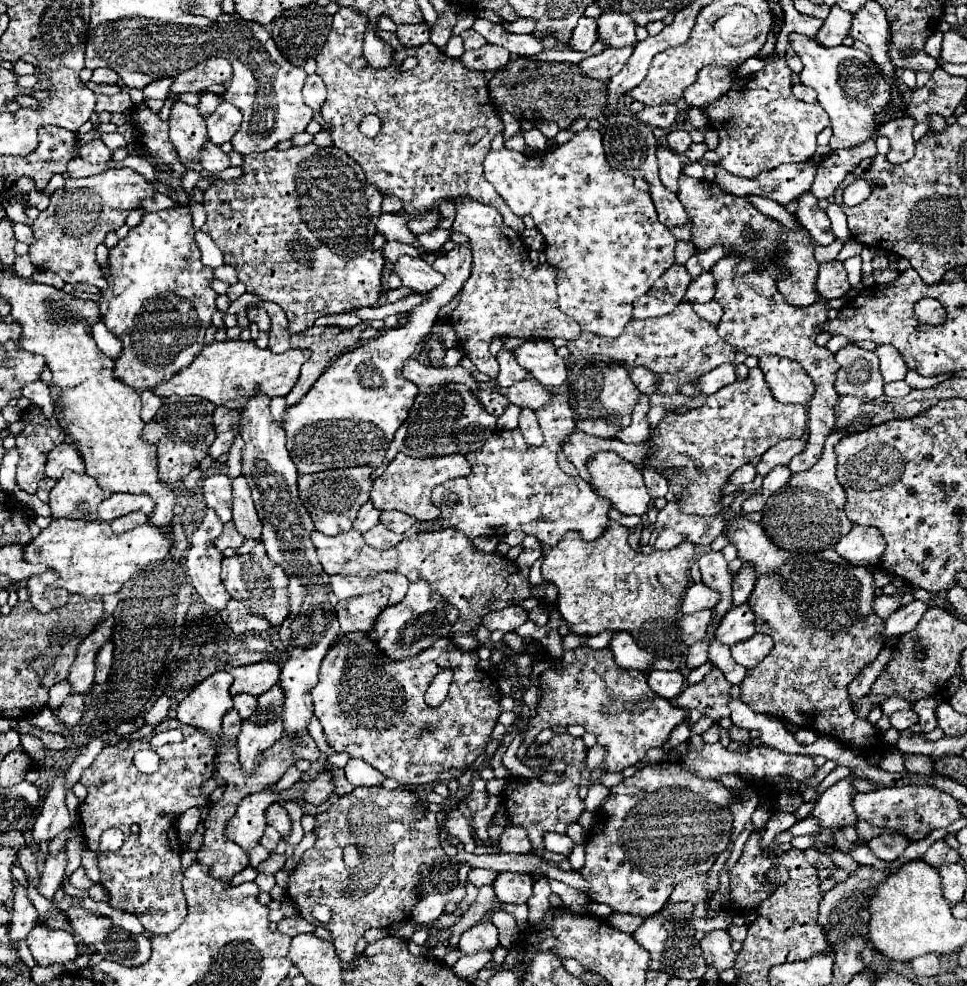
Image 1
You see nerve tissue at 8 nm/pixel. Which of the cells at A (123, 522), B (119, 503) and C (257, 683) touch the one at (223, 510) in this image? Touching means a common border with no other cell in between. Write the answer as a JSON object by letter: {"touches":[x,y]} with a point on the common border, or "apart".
{"A":"apart","B":"apart","C":"apart"}

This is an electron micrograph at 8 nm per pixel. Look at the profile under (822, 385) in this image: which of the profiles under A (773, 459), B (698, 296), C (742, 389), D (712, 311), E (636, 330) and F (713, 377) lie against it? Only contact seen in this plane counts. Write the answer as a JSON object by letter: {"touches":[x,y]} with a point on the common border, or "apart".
{"A":{"touches":[798,453]},"B":{"touches":[714,284]},"C":{"touches":[807,417]},"D":{"touches":[722,310]},"E":{"touches":[724,339]},"F":{"touches":[742,353]}}

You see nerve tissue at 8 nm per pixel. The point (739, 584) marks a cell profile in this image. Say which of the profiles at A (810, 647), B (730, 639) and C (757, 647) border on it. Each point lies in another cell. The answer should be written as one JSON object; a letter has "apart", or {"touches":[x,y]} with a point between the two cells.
{"A":{"touches":[756,577]},"B":{"touches":[739,605]},"C":"apart"}

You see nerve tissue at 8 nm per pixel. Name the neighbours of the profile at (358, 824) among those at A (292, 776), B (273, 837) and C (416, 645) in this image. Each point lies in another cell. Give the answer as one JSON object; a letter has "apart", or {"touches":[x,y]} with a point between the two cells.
{"A":"apart","B":"apart","C":"apart"}

